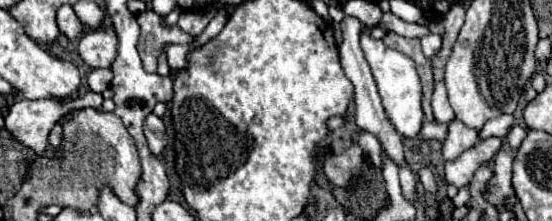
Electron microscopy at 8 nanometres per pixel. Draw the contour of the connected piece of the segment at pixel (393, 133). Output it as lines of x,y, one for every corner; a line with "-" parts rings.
346,17
346,19
342,19
340,29
342,29
342,35
344,35
342,45
338,47
338,51
340,51
340,63
342,63
342,69
344,69
344,75
352,81
354,93
356,93
356,95
354,95
354,111
352,111
350,117
354,119
354,123
356,123
360,129
370,131
370,133
374,133
374,135
380,139
384,153
386,153
386,155
398,165
398,169
400,169
400,183
402,183
404,197
410,199
410,201
416,201
416,199
418,199
418,191
416,191
418,179
416,179
414,171
408,167
408,163
406,163
406,159
404,159
402,137
398,135
398,131
394,129
394,125
390,123
390,119
388,119
386,113
384,113
384,107
382,107
382,101
380,101
380,95
378,95
374,77
372,77
372,73
370,73
370,69
368,69
368,61
366,61
366,57
364,57
364,51
360,49
362,23
360,23
358,19
354,19
354,17

